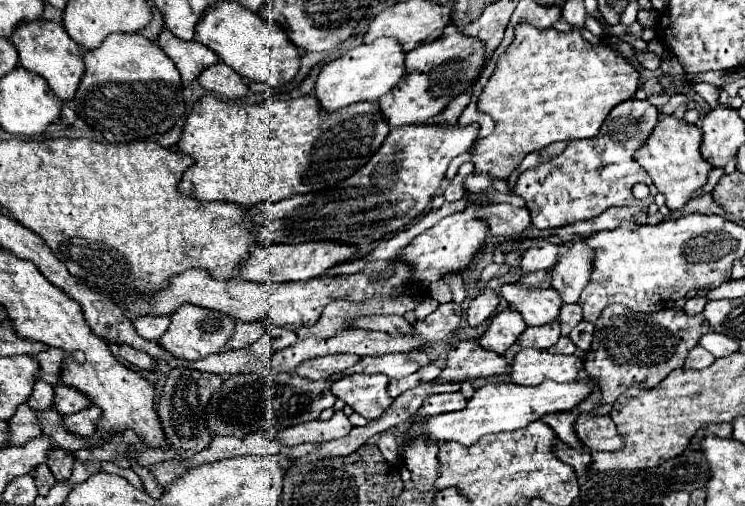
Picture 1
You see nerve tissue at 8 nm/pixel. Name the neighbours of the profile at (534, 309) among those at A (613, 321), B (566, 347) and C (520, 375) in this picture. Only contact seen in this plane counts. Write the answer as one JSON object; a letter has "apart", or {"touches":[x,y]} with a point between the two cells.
{"A":"apart","B":"apart","C":"apart"}

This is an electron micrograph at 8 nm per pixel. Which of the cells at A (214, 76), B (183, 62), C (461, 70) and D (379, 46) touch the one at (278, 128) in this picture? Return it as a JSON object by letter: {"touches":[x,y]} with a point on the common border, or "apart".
{"A":{"touches":[221,97]},"B":"apart","C":{"touches":[382,115]},"D":{"touches":[338,109]}}

